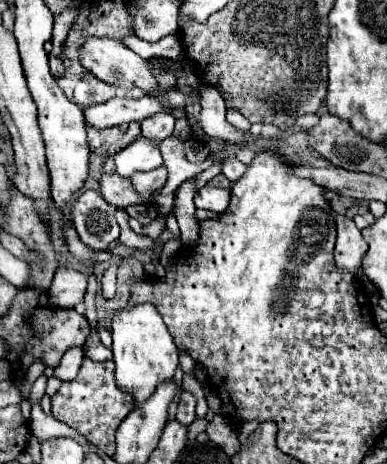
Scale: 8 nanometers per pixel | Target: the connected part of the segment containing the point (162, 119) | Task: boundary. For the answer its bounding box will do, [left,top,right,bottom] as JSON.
[141,114,175,140]

